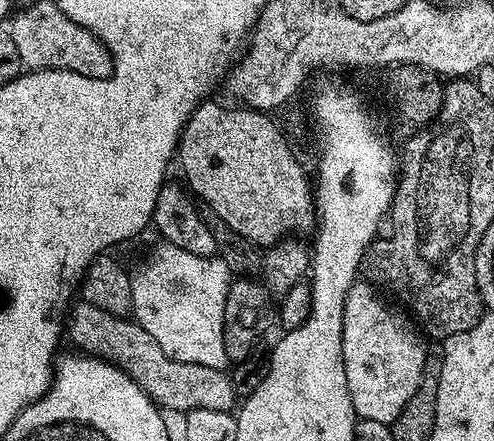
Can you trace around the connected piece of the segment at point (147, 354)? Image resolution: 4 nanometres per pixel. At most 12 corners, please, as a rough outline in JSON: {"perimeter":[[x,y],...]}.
{"perimeter":[[84,300],[66,337],[158,407],[232,411],[230,375],[175,361],[134,319]]}

